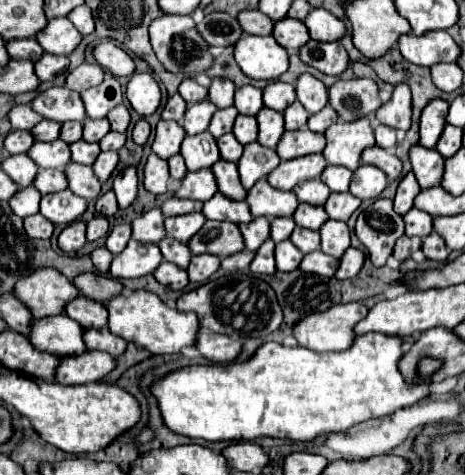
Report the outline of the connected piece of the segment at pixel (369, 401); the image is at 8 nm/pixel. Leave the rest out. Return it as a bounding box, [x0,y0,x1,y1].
[153,333,443,441]

